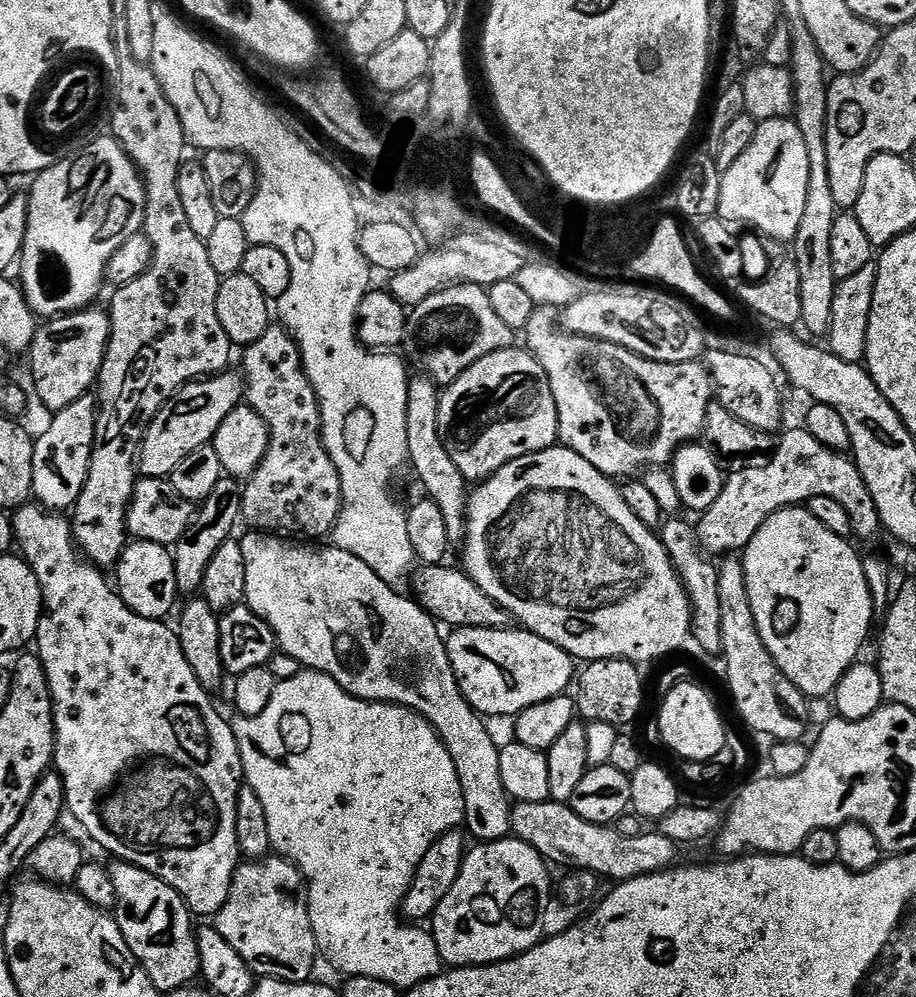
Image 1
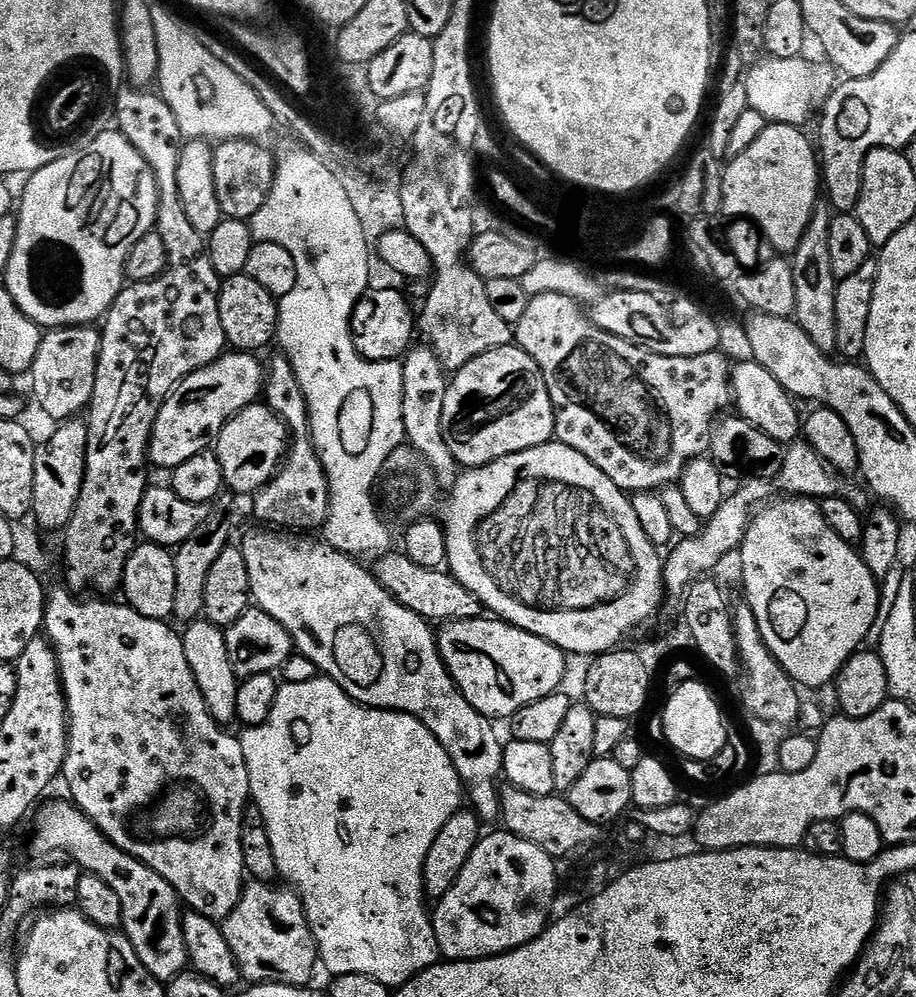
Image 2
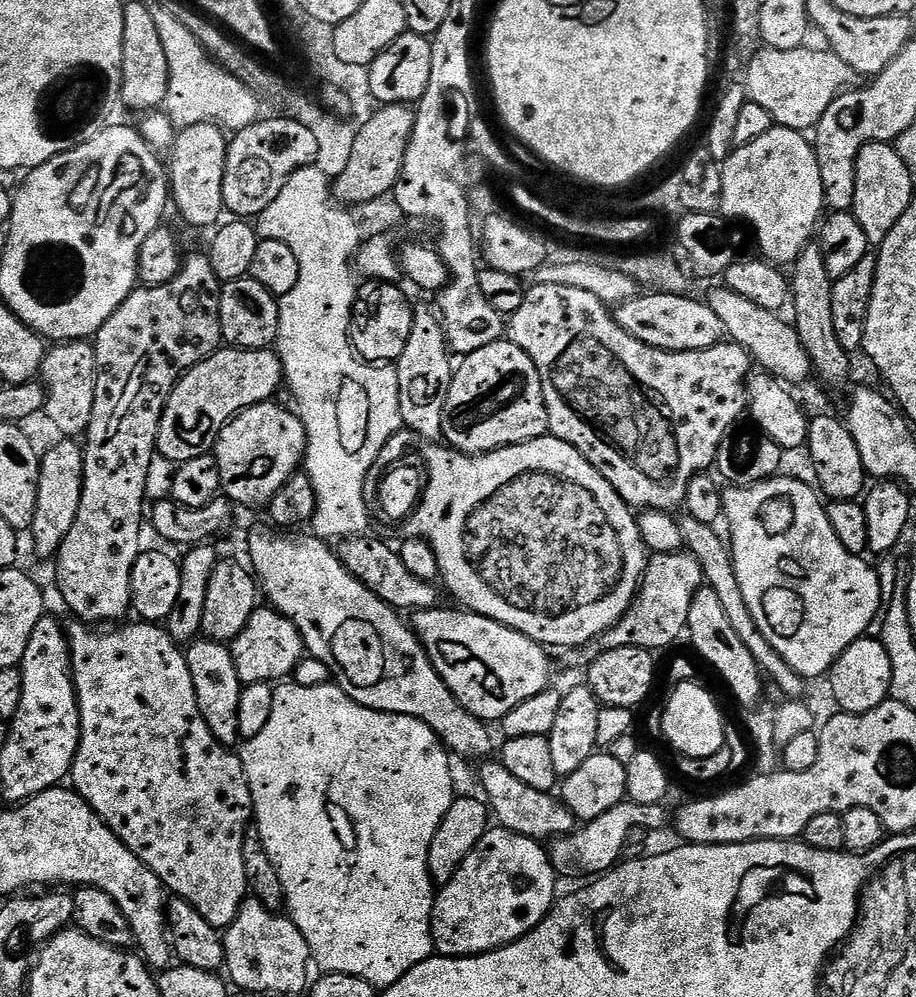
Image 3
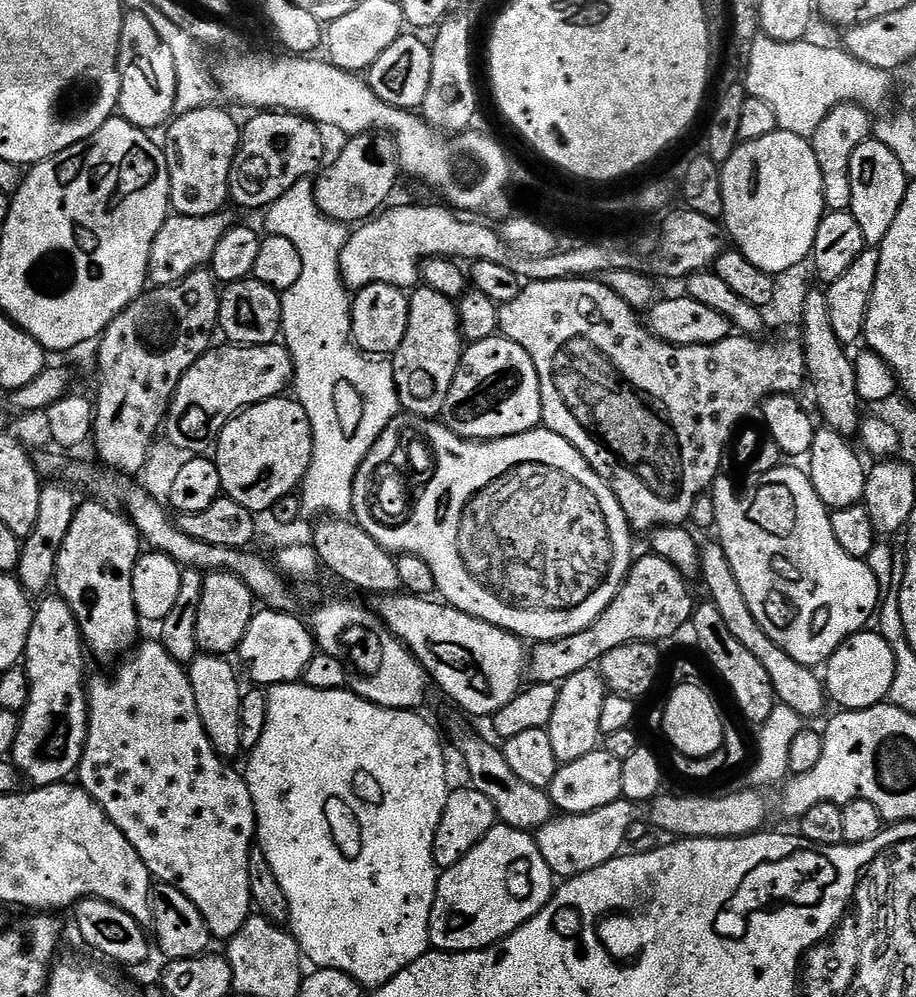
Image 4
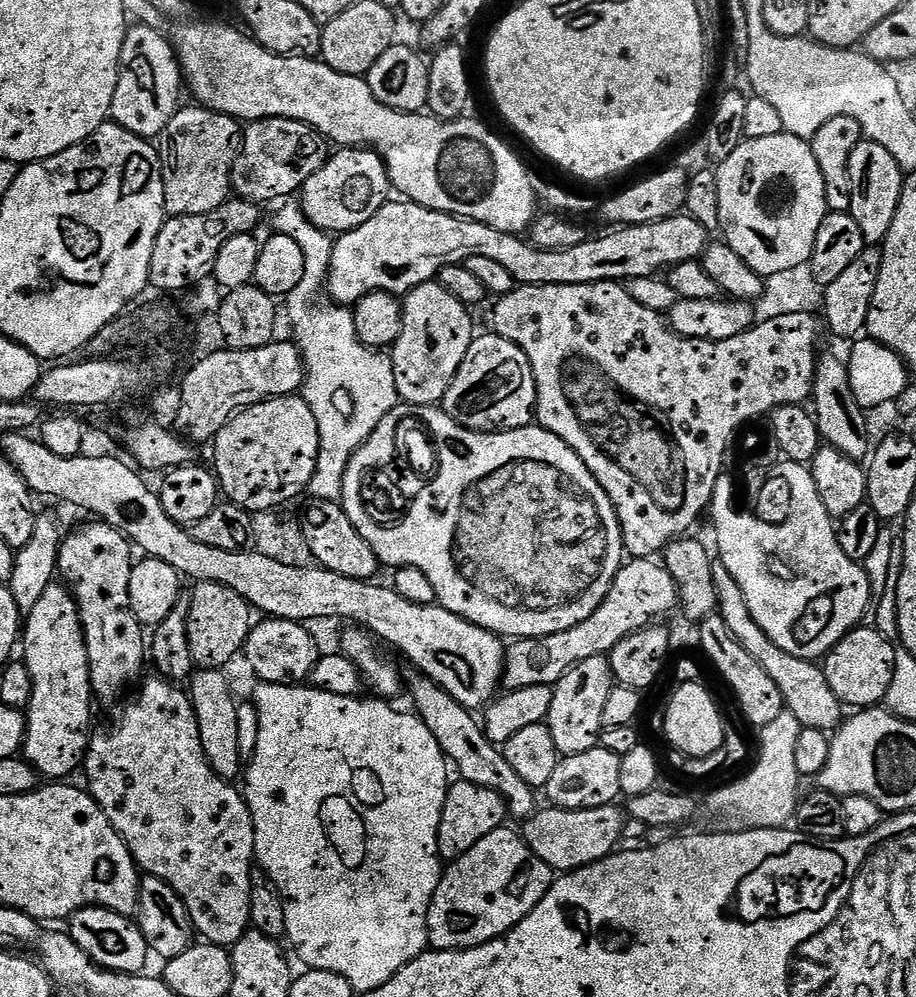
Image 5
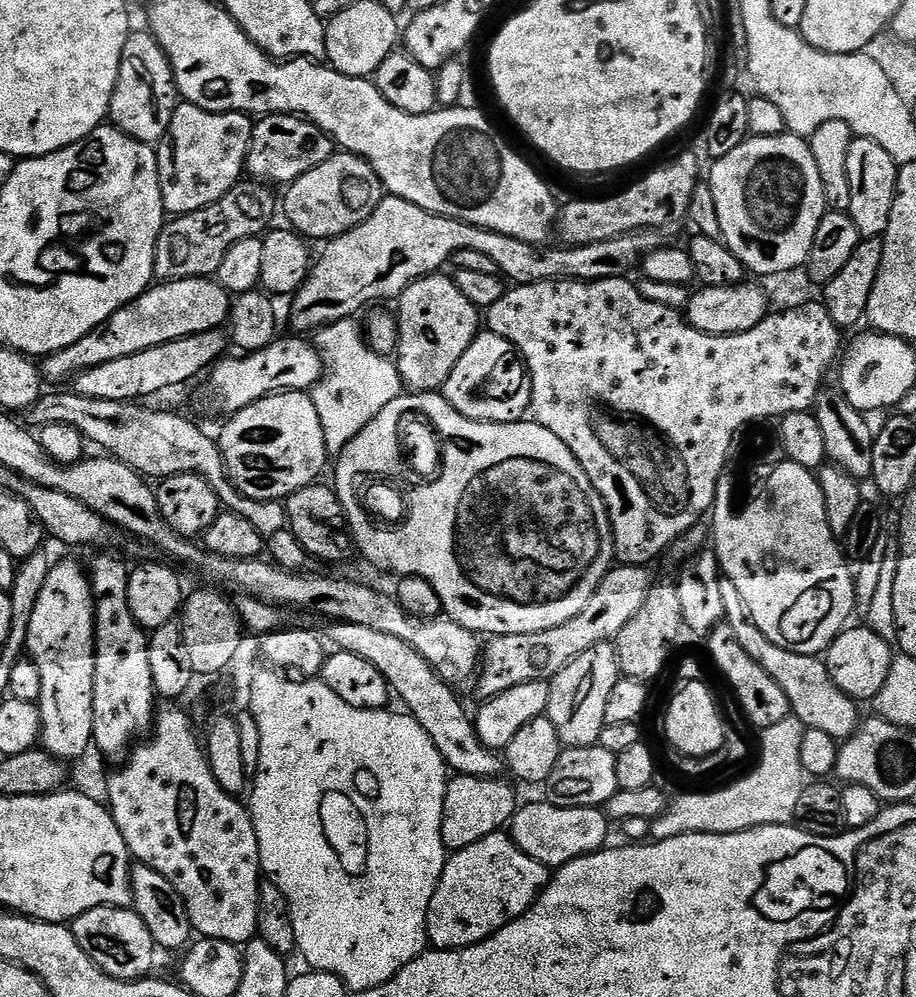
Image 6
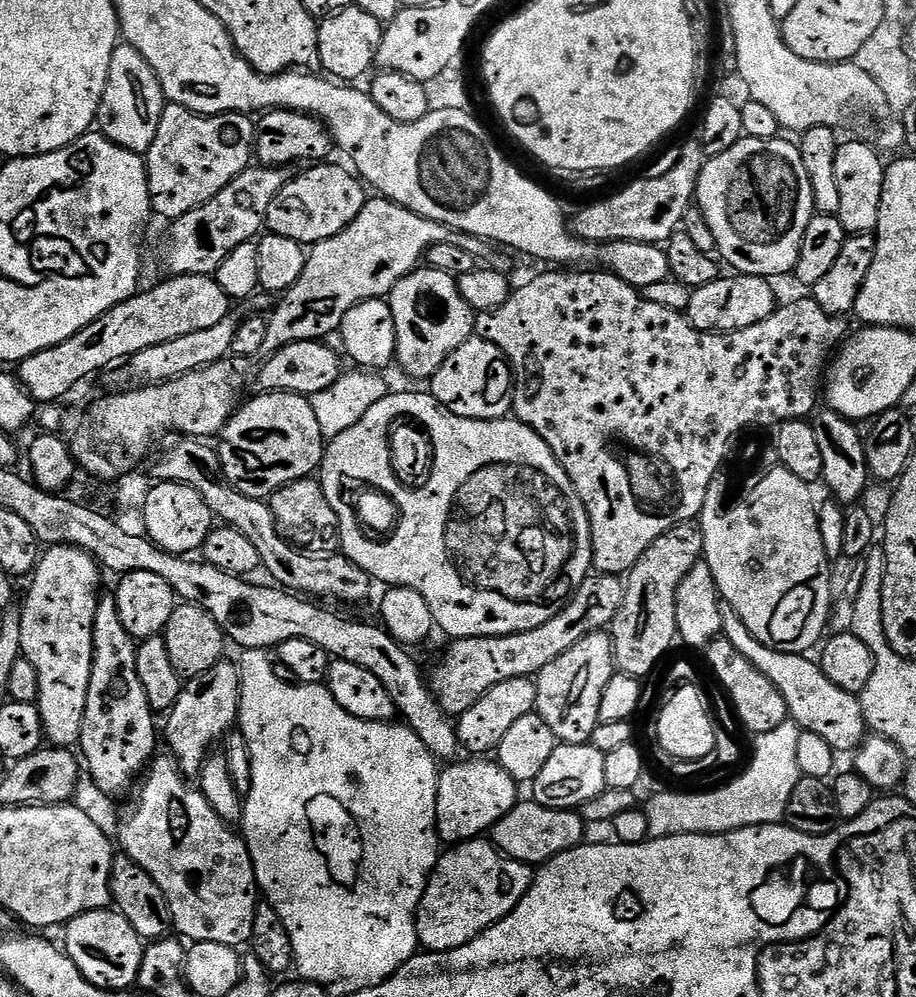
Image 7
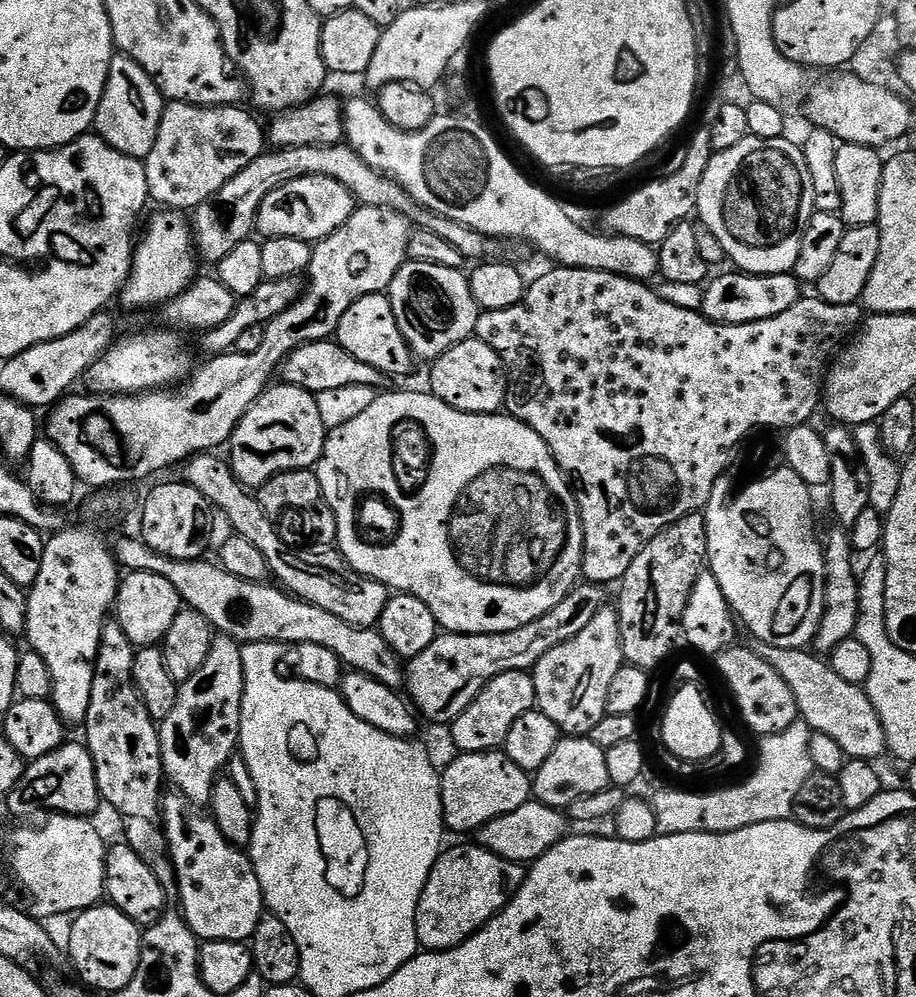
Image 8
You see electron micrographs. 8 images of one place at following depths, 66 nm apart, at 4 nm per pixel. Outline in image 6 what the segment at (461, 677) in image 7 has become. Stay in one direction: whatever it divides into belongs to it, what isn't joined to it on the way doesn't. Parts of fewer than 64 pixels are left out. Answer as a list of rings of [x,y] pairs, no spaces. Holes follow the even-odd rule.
[[[634,564],[613,566],[602,578],[598,590],[590,594],[590,602],[586,602],[585,608],[574,614],[570,622],[562,622],[562,626],[554,626],[554,630],[538,630],[538,634],[491,637],[482,648],[482,667],[475,685],[479,699],[489,700],[526,682],[551,682],[567,664],[578,658],[578,654],[586,654],[586,650],[594,646],[615,641],[622,626],[626,626],[626,622],[642,610],[642,602],[646,602],[654,583],[653,577],[648,577],[648,571],[647,567]]]

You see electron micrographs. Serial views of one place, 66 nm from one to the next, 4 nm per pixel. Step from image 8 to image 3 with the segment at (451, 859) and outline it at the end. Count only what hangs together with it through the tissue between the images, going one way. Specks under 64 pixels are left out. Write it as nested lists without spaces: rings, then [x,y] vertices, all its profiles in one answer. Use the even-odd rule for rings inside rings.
[[[489,827],[487,834],[478,842],[478,846],[474,846],[474,850],[470,850],[470,854],[460,863],[458,870],[450,878],[450,882],[435,893],[436,904],[432,907],[432,943],[435,951],[441,956],[481,956],[484,952],[493,952],[495,948],[500,948],[503,944],[512,944],[530,930],[534,930],[534,926],[538,926],[538,922],[546,919],[548,911],[558,899],[556,883],[558,883],[556,871],[552,860],[548,857],[545,845],[541,841],[531,840],[522,834],[514,834],[508,828]]]

